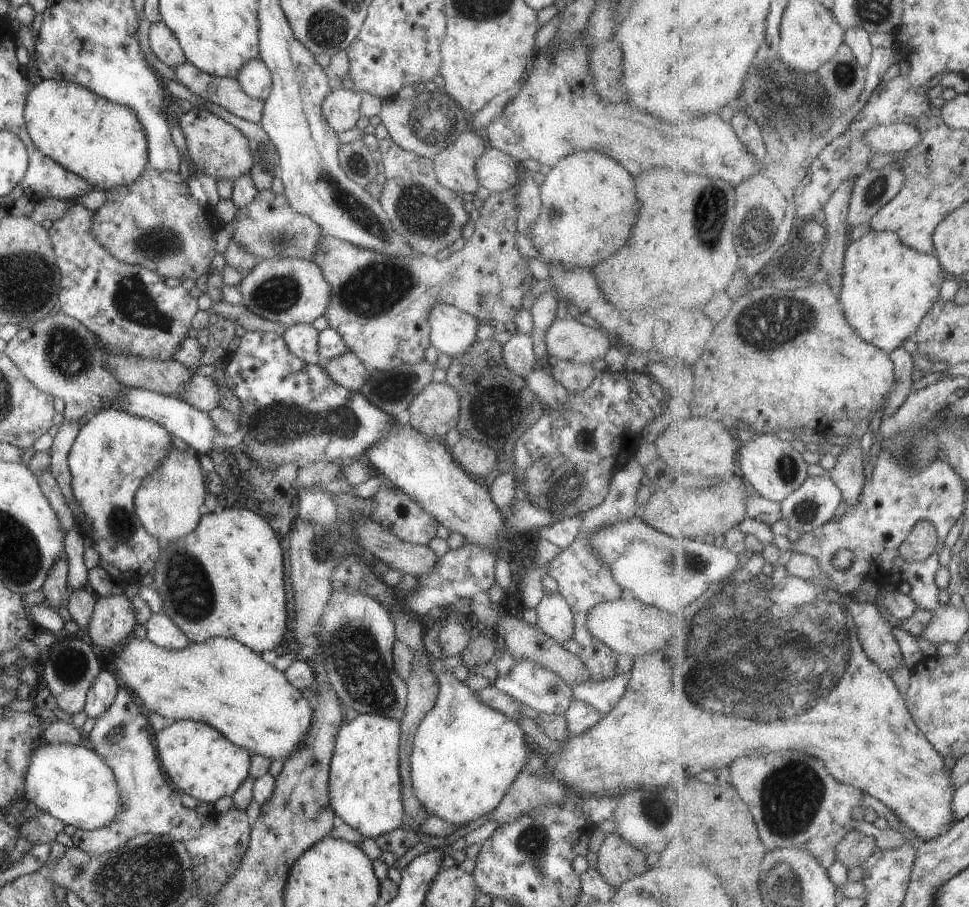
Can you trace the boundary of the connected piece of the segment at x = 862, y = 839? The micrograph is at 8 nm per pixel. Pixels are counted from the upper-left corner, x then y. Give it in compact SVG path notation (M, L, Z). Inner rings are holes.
M855 828L837 846L836 858L845 868L862 867L867 860L873 859L873 854L878 849L878 843L871 836Z

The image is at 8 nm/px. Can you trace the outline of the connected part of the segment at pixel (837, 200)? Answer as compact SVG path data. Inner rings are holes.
M859 176L843 182L824 208L827 238L822 255L822 269L828 276L825 283L836 291L837 296L840 296L839 291L842 289L844 255L849 244L849 204L858 178Z

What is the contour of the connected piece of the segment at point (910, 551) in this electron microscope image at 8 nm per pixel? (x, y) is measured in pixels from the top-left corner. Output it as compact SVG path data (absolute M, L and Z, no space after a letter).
M923 520L913 528L912 535L901 546L901 556L908 562L921 562L931 557L937 548L938 534L933 524Z

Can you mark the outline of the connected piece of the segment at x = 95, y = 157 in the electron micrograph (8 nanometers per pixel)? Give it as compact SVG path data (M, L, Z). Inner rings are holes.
M40 79L35 86L29 87L23 110L23 120L33 146L61 168L79 176L93 189L107 192L109 188L133 184L147 164L147 138L137 114L123 106L109 102L89 88L83 88L67 80Z

